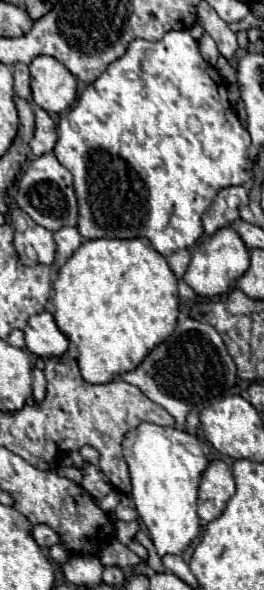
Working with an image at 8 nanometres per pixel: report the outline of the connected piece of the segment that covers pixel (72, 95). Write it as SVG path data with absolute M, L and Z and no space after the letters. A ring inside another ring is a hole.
M40 55L30 63L32 101L48 113L66 111L76 99L76 79L54 57Z

